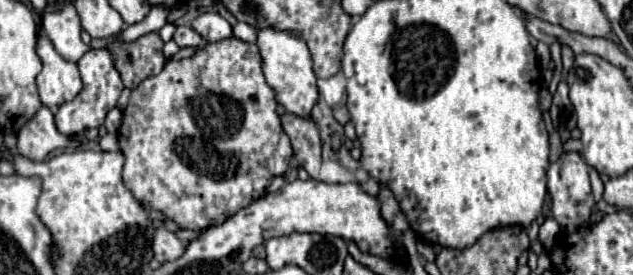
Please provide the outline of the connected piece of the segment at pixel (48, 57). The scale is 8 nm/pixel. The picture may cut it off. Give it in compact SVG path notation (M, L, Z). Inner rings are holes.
M45 35L37 39L37 55L43 61L43 69L37 75L41 103L47 107L59 107L71 101L83 89L77 65L63 59Z

